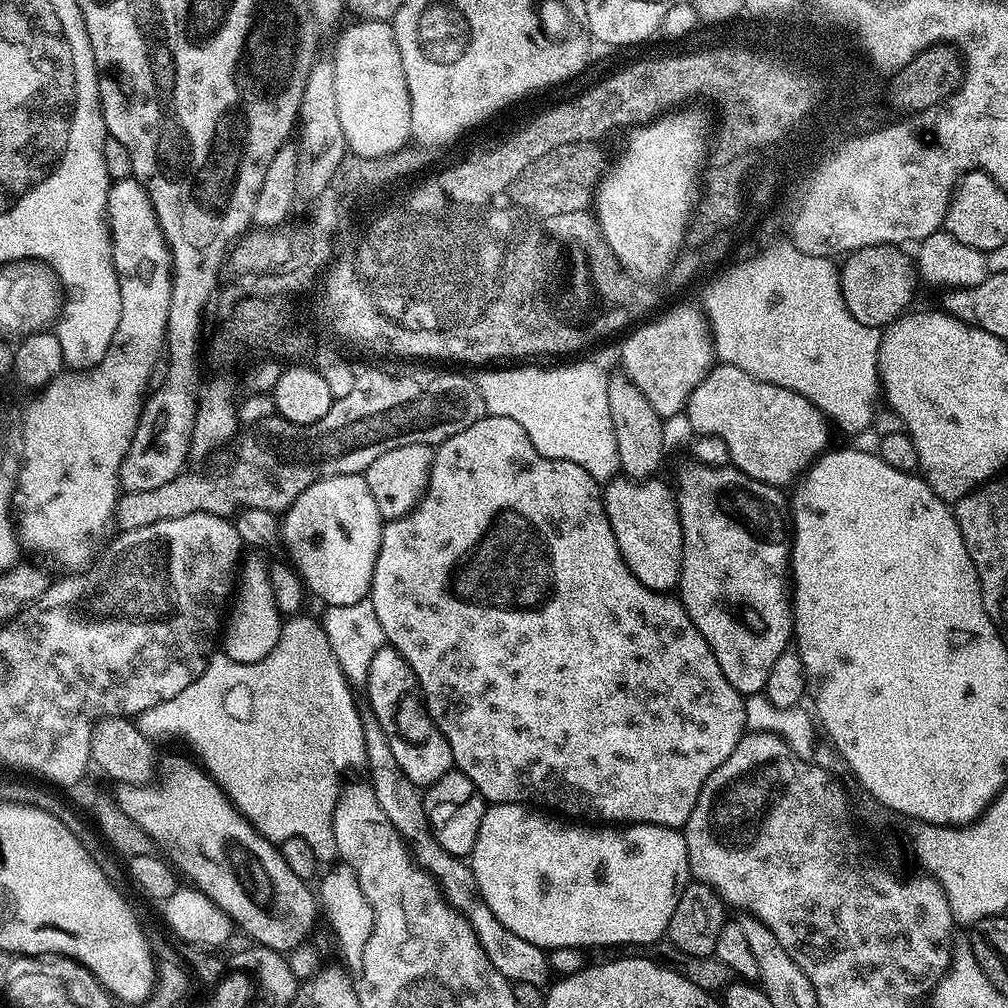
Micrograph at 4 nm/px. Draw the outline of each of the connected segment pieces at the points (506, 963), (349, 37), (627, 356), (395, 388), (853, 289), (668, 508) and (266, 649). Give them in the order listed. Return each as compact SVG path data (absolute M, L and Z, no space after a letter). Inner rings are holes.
M371 714L363 717L363 738L366 740L366 772L370 774L368 780L379 806L385 811L386 818L390 819L390 824L398 830L416 864L430 873L450 907L460 912L466 918L466 922L470 922L494 970L498 970L498 974L505 976L513 985L518 983L547 985L548 976L550 977L548 952L534 946L534 942L526 942L526 938L518 938L514 930L506 930L506 926L498 922L494 910L490 910L490 906L486 906L486 902L480 899L471 863L467 859L450 854L450 850L443 850L441 843L433 838L429 819L426 818L423 791L403 773L402 766L395 761L395 755L391 752L385 731Z
M384 20L355 23L345 30L332 56L339 121L353 155L382 157L397 152L411 139L413 114L409 87L391 23Z
M672 308L661 320L641 323L633 336L623 337L620 364L623 375L646 396L661 418L685 411L688 395L704 380L714 364L710 325L701 309Z
M364 372L360 377L360 385L356 390L347 390L344 396L337 395L333 399L330 410L322 418L318 418L318 422L313 424L295 424L289 420L285 420L279 414L273 414L263 421L255 429L257 430L253 436L248 436L244 441L239 441L240 449L236 452L236 461L229 466L225 472L216 472L213 476L188 476L189 474L181 474L175 476L170 482L166 482L166 486L158 486L155 490L142 490L141 492L125 491L118 501L118 524L120 520L120 528L127 530L130 528L141 528L142 526L154 526L154 522L162 522L170 518L186 518L186 514L194 514L195 512L205 512L206 514L214 514L225 518L231 517L237 510L248 507L258 507L261 510L268 510L275 514L283 513L305 490L314 482L324 480L327 476L355 476L363 474L370 466L370 462L374 462L374 458L379 458L381 454L386 454L386 450L394 450L398 446L414 446L415 444L431 444L438 446L444 440L448 440L454 434L458 434L462 430L466 430L466 426L474 426L474 422L481 420L486 414L484 399L480 393L480 385L475 379L472 380L468 376L459 376L456 372L444 372L441 376L391 376L388 372Z
M875 244L847 253L839 265L840 296L846 302L850 314L862 322L881 330L899 320L909 311L912 291L916 288L918 272L911 255L904 253L903 247L894 244Z
M617 478L607 481L602 495L618 550L634 578L638 578L638 582L650 590L671 593L680 583L680 567L684 557L684 535L676 505L677 493L671 492L660 478L646 481Z
M248 568L239 573L238 587L222 628L222 652L239 664L253 664L270 654L274 633L281 623L280 611L270 598L270 572L265 568Z

